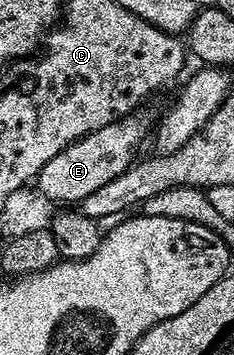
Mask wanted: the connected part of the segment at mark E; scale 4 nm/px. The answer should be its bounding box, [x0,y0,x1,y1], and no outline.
[35,113,151,205]

